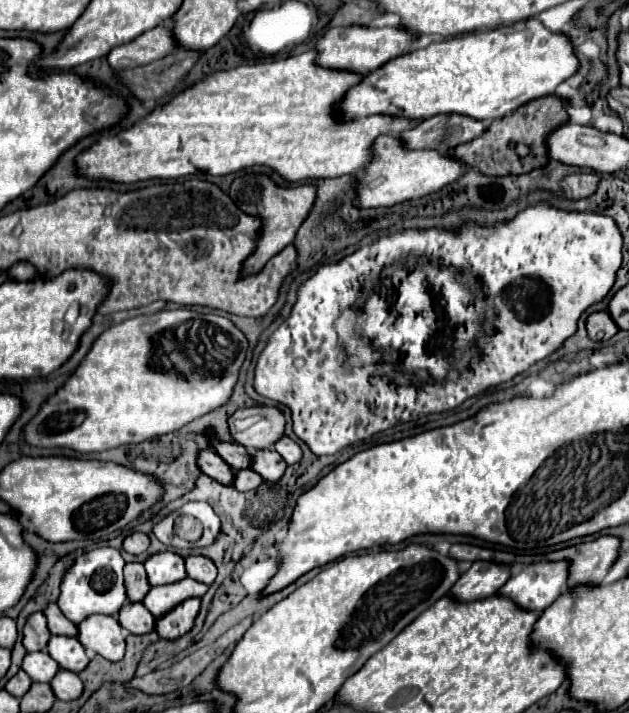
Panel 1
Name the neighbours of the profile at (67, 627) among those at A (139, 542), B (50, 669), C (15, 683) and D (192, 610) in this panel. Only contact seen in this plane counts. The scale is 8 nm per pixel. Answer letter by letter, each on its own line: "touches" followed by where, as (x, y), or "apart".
A: apart
B: apart
C: apart
D: apart

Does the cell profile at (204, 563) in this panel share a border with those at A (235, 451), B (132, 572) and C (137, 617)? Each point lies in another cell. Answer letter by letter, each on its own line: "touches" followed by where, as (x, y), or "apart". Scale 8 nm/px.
A: apart
B: apart
C: apart

